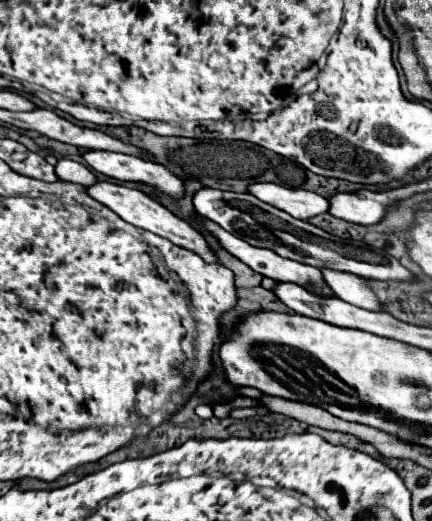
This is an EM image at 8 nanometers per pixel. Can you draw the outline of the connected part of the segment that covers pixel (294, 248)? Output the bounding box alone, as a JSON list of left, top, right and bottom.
[194,188,416,282]

